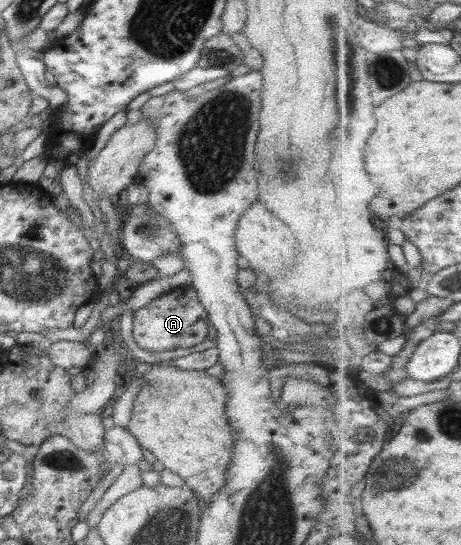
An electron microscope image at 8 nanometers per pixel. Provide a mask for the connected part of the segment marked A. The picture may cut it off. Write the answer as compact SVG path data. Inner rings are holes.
M177 286L165 292L133 313L131 335L137 347L149 352L163 352L176 348L191 348L211 336L208 315L199 304L193 287Z

